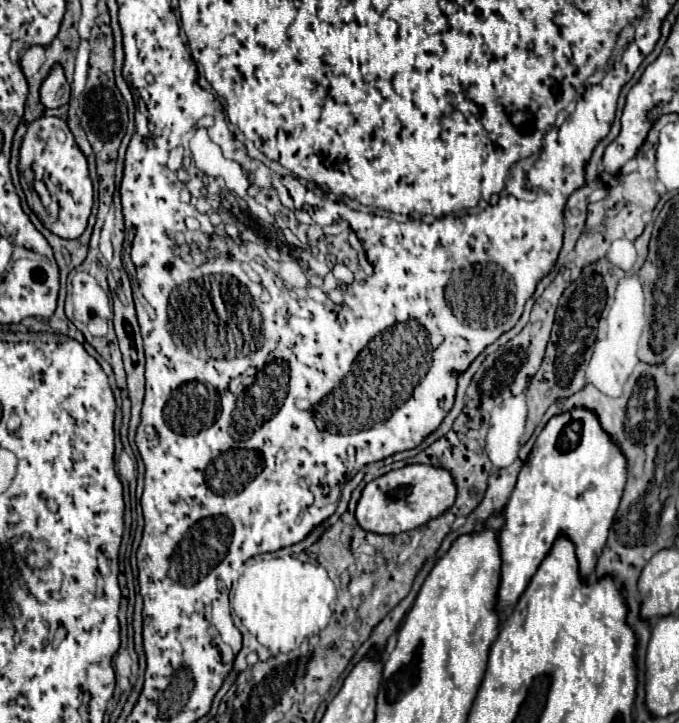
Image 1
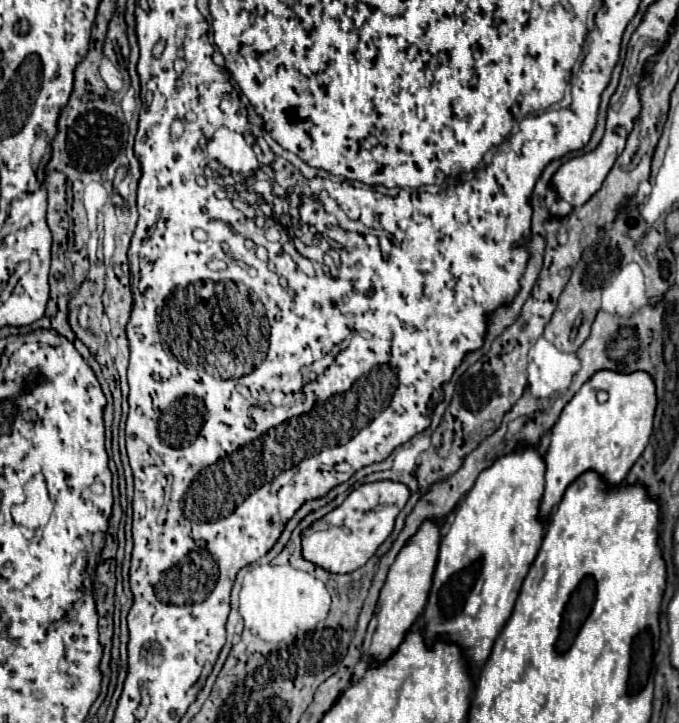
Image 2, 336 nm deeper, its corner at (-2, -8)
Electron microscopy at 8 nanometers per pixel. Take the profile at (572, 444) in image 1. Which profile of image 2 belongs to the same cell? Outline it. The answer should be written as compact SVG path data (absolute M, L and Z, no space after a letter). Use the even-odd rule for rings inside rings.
M598 370L576 394L574 398L564 406L558 422L552 428L552 440L550 446L546 450L546 490L542 496L542 506L540 506L540 516L548 518L548 514L552 512L552 508L562 500L562 494L566 490L566 486L570 482L574 482L574 478L578 478L578 474L590 470L598 470L598 474L602 474L602 478L606 478L606 482L610 482L612 486L618 486L624 476L630 472L630 468L634 466L634 462L638 460L638 456L642 454L644 446L648 444L648 438L652 434L652 422L654 422L654 414L656 414L656 384L654 378L648 372L616 372L616 370ZM600 390L608 392L608 400L606 402L598 402L596 394Z

